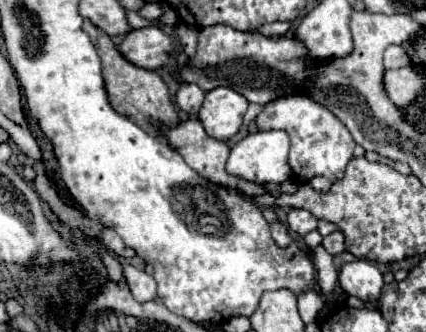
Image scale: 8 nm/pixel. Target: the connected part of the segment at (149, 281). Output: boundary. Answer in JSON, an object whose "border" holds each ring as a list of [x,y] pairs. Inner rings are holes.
{"border":[[[125,265],[123,275],[125,275],[125,281],[129,283],[131,293],[137,301],[143,303],[143,301],[153,301],[157,297],[157,283],[149,273],[135,269],[133,265]]]}

